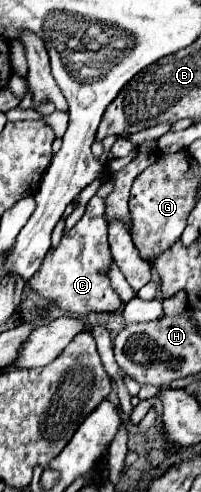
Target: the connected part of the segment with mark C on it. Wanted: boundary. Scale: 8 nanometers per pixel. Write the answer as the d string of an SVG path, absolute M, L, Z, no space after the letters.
M94 196L84 216L78 224L62 236L60 246L46 254L40 270L30 278L30 288L36 290L40 296L50 298L68 314L86 316L88 312L112 312L116 310L122 300L112 290L108 280L108 268L112 264L112 254L108 246L108 232L106 232L106 202L100 196Z

